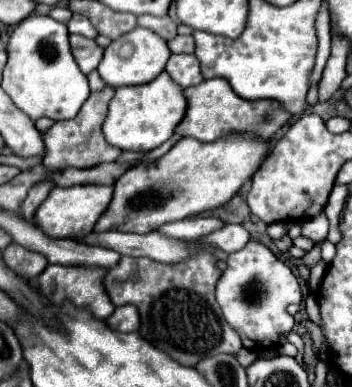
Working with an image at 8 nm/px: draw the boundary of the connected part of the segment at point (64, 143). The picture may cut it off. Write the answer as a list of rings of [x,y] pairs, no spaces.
[[[106,87],[100,93],[92,93],[90,99],[84,103],[84,107],[80,109],[80,113],[74,119],[68,121],[56,121],[48,131],[46,131],[46,155],[42,165],[46,169],[66,169],[66,167],[76,167],[76,169],[88,169],[88,167],[96,167],[100,163],[112,163],[116,161],[116,157],[120,155],[120,149],[110,147],[104,141],[102,135],[102,123],[106,119],[108,113],[108,103],[114,95],[112,87]]]

